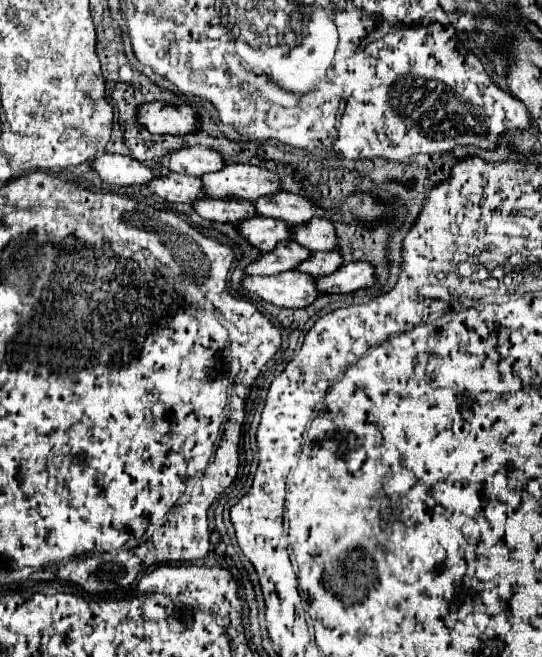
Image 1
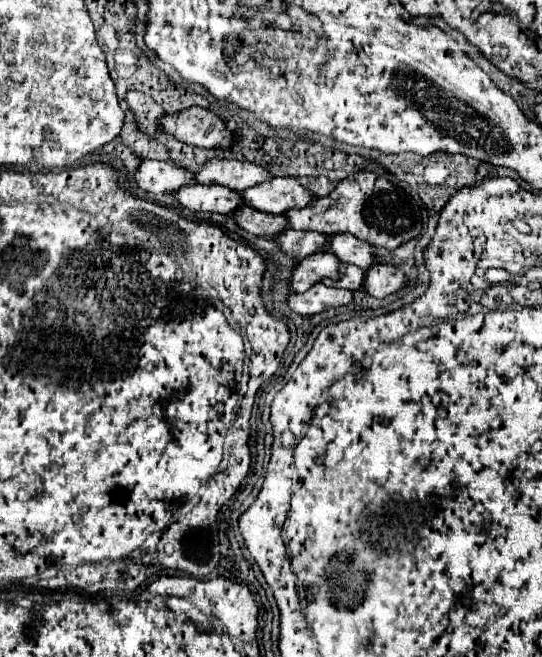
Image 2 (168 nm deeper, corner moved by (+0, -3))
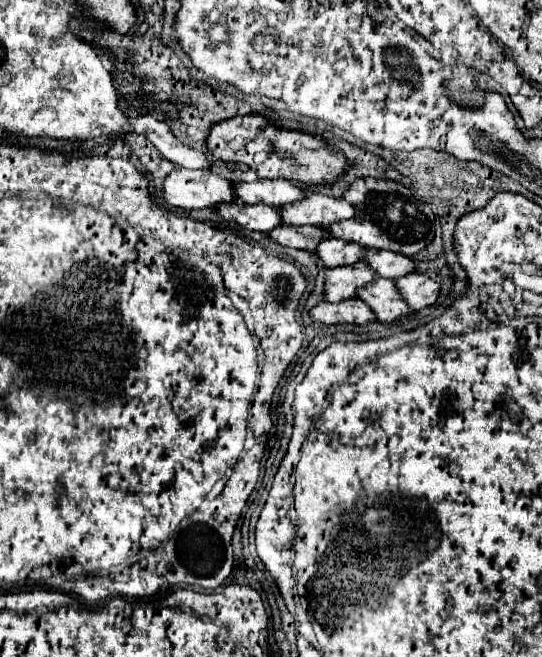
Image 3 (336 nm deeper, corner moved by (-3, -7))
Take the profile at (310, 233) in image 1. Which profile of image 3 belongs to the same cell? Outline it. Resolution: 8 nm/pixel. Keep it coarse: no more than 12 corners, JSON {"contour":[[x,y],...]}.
{"contour":[[365,250],[367,264],[381,278],[417,272],[411,256]]}

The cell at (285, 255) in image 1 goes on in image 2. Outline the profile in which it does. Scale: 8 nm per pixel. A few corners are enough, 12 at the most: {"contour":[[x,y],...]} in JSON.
{"contour":[[316,252],[296,262],[288,286],[306,292],[322,278],[338,278],[340,260]]}

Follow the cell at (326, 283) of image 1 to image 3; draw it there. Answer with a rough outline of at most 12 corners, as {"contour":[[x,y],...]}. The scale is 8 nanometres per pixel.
{"contour":[[425,274],[403,276],[397,288],[421,310],[433,306],[441,288]]}

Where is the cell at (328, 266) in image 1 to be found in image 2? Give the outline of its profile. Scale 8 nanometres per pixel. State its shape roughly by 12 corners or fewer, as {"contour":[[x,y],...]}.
{"contour":[[342,264],[338,280],[322,280],[326,286],[346,290],[362,288],[364,270]]}

